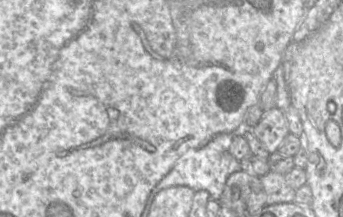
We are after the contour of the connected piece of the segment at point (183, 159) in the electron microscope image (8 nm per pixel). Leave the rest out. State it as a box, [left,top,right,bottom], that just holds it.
[152,134,240,200]

